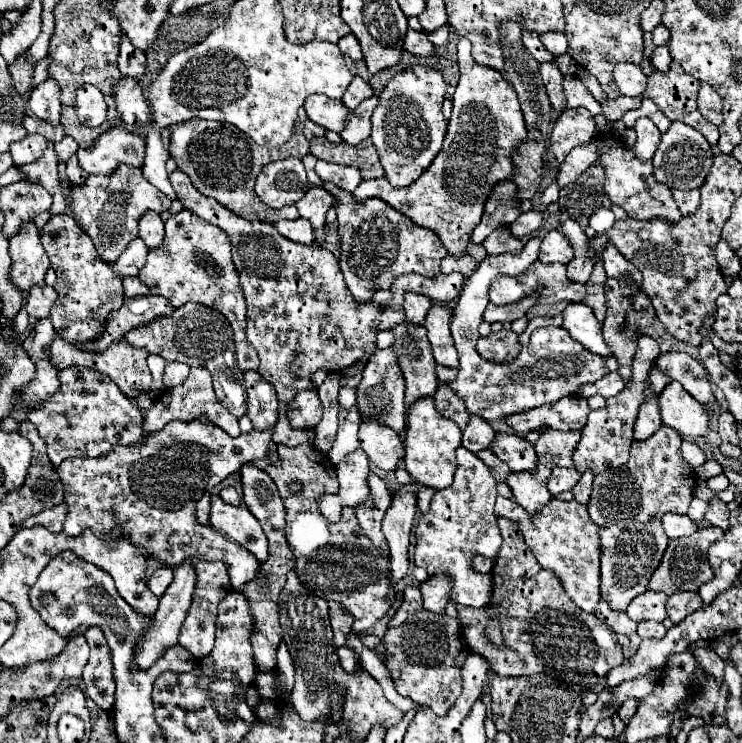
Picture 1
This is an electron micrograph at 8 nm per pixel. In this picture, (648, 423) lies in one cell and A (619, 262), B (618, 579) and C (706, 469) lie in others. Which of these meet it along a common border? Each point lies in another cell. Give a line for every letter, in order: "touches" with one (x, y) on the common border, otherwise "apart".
A: apart
B: touches (648, 436)
C: apart

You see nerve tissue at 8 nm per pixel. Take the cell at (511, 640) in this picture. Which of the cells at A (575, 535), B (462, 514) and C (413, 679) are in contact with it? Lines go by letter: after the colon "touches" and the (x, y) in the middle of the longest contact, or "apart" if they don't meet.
A: touches (544, 568)
B: touches (483, 605)
C: touches (463, 638)

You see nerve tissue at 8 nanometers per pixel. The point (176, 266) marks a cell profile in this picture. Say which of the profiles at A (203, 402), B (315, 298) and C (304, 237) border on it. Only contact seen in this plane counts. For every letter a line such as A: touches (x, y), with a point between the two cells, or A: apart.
A: apart
B: touches (237, 274)
C: apart

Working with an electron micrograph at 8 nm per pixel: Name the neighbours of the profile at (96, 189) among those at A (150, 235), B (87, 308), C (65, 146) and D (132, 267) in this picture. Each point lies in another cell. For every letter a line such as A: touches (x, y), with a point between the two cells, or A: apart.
A: touches (140, 218)
B: touches (90, 239)
C: apart
D: touches (124, 249)

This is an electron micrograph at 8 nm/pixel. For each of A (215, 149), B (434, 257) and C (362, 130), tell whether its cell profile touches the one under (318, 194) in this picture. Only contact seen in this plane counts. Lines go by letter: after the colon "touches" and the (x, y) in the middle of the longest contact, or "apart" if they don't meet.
A: touches (297, 210)
B: touches (328, 191)
C: apart

